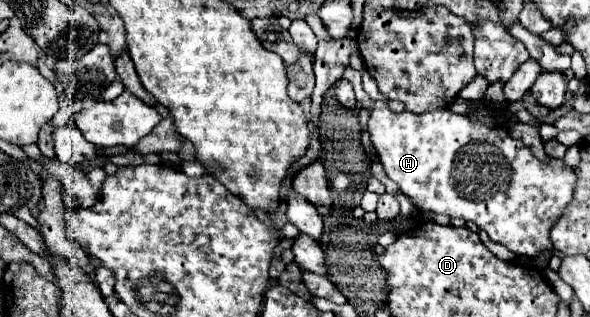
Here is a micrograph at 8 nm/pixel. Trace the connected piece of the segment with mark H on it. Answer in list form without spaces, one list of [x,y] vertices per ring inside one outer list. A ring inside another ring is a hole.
[[[362,70],[362,78],[364,90],[374,101],[372,116],[368,120],[368,132],[374,150],[384,164],[386,174],[420,212],[438,212],[472,220],[478,224],[478,228],[486,230],[494,242],[504,244],[516,256],[538,258],[546,250],[552,256],[554,248],[550,242],[550,228],[556,224],[574,196],[574,170],[570,170],[562,160],[538,160],[522,140],[510,138],[506,128],[490,128],[488,124],[480,124],[468,116],[454,114],[448,108],[426,114],[396,114],[388,108],[387,98],[380,94],[377,83],[372,76],[368,76],[366,70]]]

